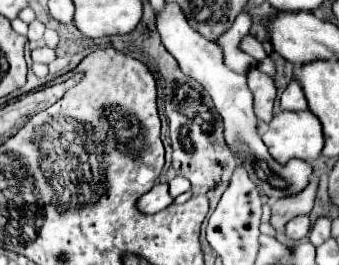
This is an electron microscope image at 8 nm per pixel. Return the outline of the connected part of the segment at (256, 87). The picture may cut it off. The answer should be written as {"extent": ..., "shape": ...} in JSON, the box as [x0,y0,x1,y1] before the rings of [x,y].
{"extent":[248,68,276,124],"shape":[[[252,68],[252,72],[248,72],[248,88],[254,94],[254,114],[268,124],[272,120],[272,106],[276,98],[272,78],[258,68]]]}

